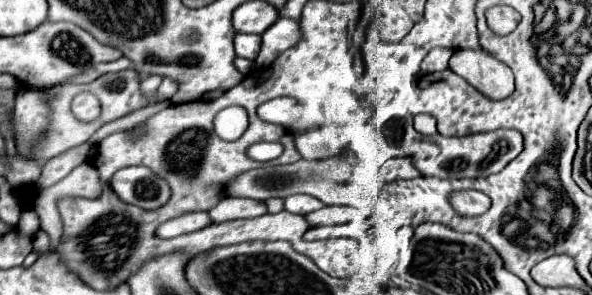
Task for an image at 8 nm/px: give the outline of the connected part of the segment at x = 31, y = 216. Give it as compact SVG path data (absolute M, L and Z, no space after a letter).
M23 208L18 227L23 235L29 235L30 237L40 230L40 220L33 208Z

